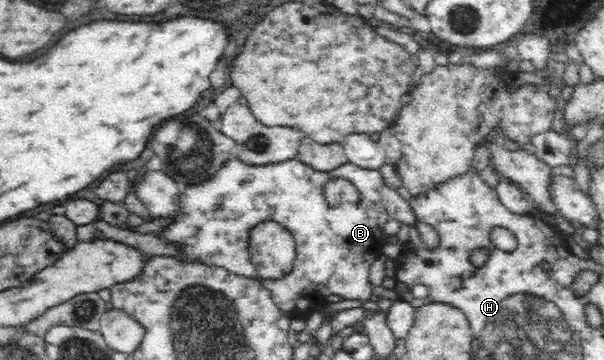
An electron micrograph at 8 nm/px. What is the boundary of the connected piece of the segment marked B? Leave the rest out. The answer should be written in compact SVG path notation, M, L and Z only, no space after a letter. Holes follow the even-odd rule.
M233 155L231 160L226 160L221 168L213 174L209 179L198 183L198 184L189 184L188 186L181 186L178 184L179 191L176 194L176 210L173 211L169 215L161 215L161 220L165 220L165 224L161 224L161 230L157 230L157 232L152 232L151 235L154 235L155 238L162 240L166 244L170 244L172 248L174 248L174 253L172 254L172 258L176 260L179 264L184 263L197 263L202 264L203 266L213 266L223 268L236 274L237 276L242 276L243 278L252 280L257 284L260 284L265 290L270 292L271 298L273 302L277 305L277 308L281 310L281 312L285 313L285 316L289 317L291 320L293 319L303 319L305 321L309 320L313 315L316 314L316 311L319 311L321 307L326 305L327 298L331 296L331 294L337 294L345 299L361 299L367 300L372 295L372 286L369 282L369 272L371 272L371 265L380 255L383 254L383 248L385 248L385 224L389 222L390 216L389 211L385 208L385 205L382 203L381 197L379 196L379 187L384 183L383 176L381 176L381 172L379 170L370 170L369 168L360 168L357 164L352 164L351 162L347 162L334 170L329 172L321 172L319 170L313 169L311 166L304 164L303 161L299 160L299 158L293 158L289 160L277 161L273 164L249 164L239 157ZM329 178L345 178L353 184L357 185L357 188L361 190L363 193L363 204L359 206L359 208L355 208L354 206L339 206L339 208L331 208L327 201L323 196L323 187L325 182L329 180ZM261 221L275 221L285 225L291 234L294 236L296 242L296 251L297 251L297 262L295 262L295 268L293 268L293 272L287 278L283 278L283 280L273 280L269 281L267 279L263 279L261 275L255 270L255 267L252 266L249 260L249 255L247 252L248 245L248 234L249 231Z

